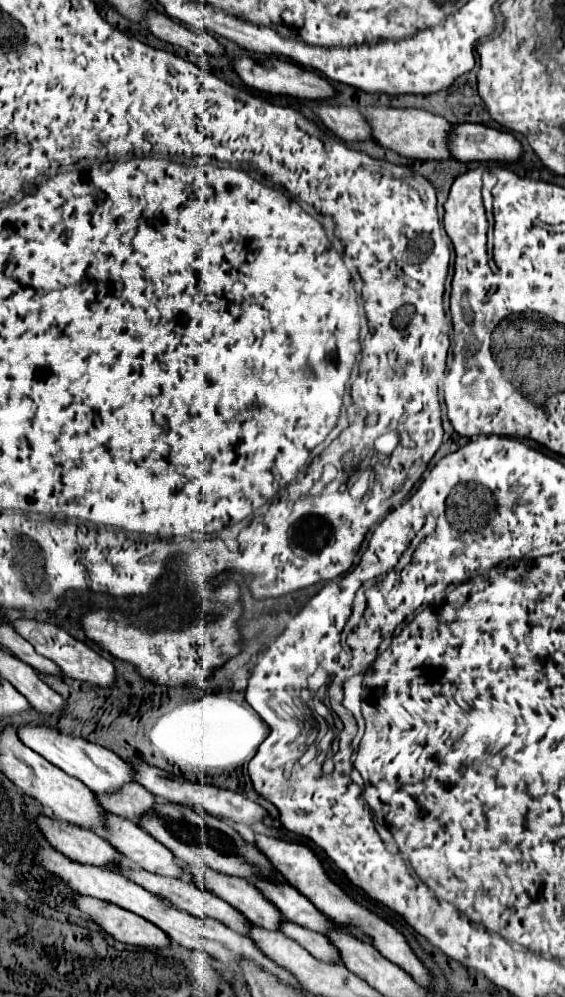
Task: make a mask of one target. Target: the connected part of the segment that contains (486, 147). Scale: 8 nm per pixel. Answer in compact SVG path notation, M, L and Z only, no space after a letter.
M458 123L450 131L448 149L458 161L516 161L520 143L512 133L480 123Z

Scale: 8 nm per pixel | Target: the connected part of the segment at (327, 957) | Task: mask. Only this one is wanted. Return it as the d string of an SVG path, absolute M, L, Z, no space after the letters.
M290 921L282 923L282 933L294 941L298 941L298 945L302 945L312 957L330 963L330 965L342 965L342 957L338 957L338 949L334 949L334 945L330 945L328 937L322 937L320 933L314 933L310 929L302 929L300 925L294 925Z

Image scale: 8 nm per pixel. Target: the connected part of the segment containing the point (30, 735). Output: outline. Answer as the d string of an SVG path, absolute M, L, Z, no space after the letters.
M34 725L20 727L18 737L22 739L22 743L26 743L36 753L40 753L52 765L56 765L58 769L62 769L70 777L82 781L96 795L118 793L126 783L134 781L134 773L132 773L132 767L128 763L124 763L116 753L112 753L100 745L94 745L90 741L70 737L70 735L62 735L62 733L48 729L48 727L34 727Z

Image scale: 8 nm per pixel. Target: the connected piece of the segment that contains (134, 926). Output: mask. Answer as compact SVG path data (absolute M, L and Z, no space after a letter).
M76 897L76 907L94 917L94 921L110 933L116 941L128 945L144 945L144 947L168 947L170 937L158 929L154 923L138 917L132 911L126 911L114 903L100 901L94 897Z

